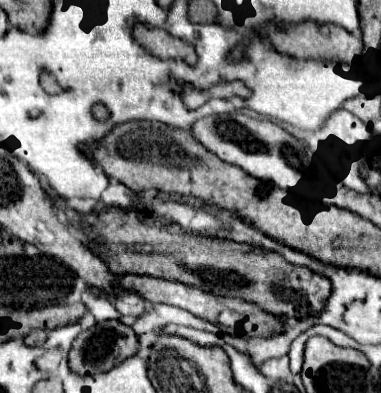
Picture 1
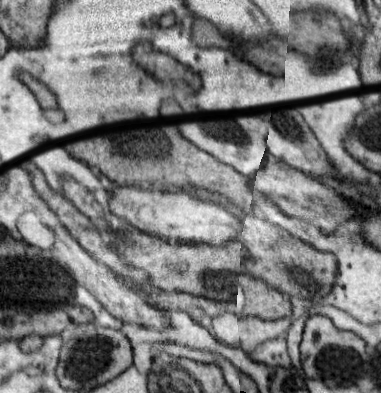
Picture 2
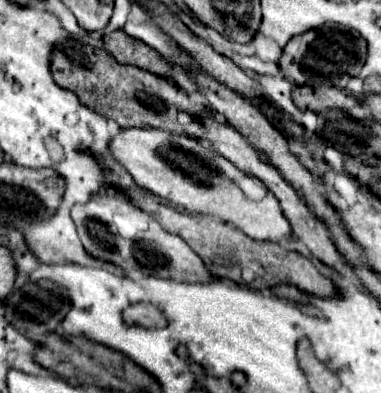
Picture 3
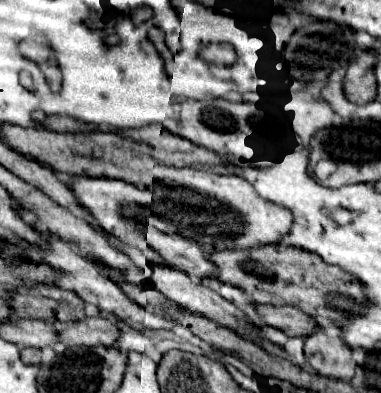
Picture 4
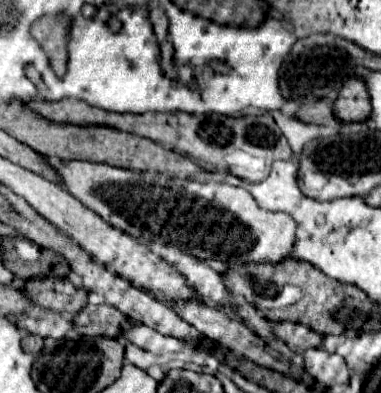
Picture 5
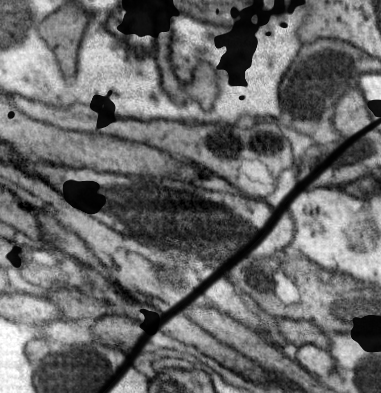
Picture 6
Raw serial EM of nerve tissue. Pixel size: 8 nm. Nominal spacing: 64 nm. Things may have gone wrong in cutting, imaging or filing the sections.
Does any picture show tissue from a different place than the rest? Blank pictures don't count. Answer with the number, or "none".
none

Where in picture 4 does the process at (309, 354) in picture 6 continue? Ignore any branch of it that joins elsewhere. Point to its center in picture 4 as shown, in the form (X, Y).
(331, 357)

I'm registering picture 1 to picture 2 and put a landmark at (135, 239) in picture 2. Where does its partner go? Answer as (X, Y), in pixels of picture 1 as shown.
(138, 234)

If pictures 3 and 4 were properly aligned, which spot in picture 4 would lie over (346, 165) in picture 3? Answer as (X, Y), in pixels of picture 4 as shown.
(43, 270)

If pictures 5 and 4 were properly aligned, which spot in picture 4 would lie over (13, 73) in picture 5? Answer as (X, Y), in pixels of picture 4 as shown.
(12, 86)

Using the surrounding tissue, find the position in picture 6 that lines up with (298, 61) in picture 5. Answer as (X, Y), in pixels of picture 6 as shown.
(303, 66)

